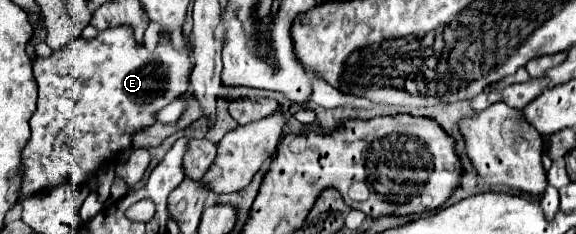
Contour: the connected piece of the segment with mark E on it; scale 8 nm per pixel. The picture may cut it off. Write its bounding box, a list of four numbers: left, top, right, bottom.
[19,26,193,202]

